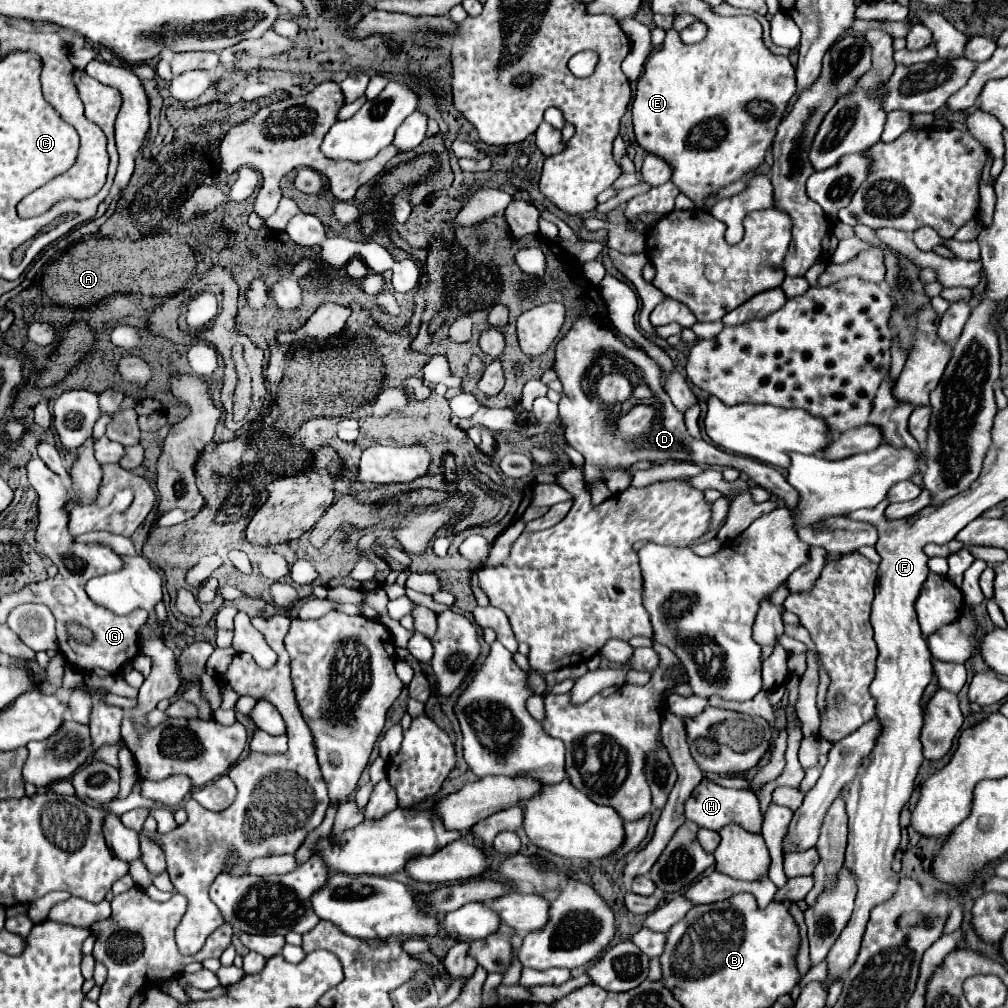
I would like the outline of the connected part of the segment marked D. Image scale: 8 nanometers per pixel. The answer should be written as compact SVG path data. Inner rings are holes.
M580 318L572 324L572 328L566 332L564 338L556 344L556 364L554 370L564 386L562 400L560 400L560 420L564 424L566 442L576 448L580 454L584 454L584 480L596 480L602 478L600 468L602 466L622 466L630 468L632 464L640 460L648 460L654 464L660 462L694 462L694 464L716 464L716 466L728 466L744 472L750 480L754 480L758 486L770 490L778 498L786 502L786 506L796 514L800 504L800 494L796 488L792 488L786 478L768 464L728 454L720 450L714 444L708 444L704 440L694 440L684 426L684 416L672 406L670 396L660 386L660 368L658 364L642 350L628 348L620 338L612 336L608 328L602 328L588 318ZM596 370L612 370L602 374L596 380ZM632 372L638 372L638 376L644 380L644 384L650 388L652 398L648 400L636 400L632 396L634 382L630 378Z

